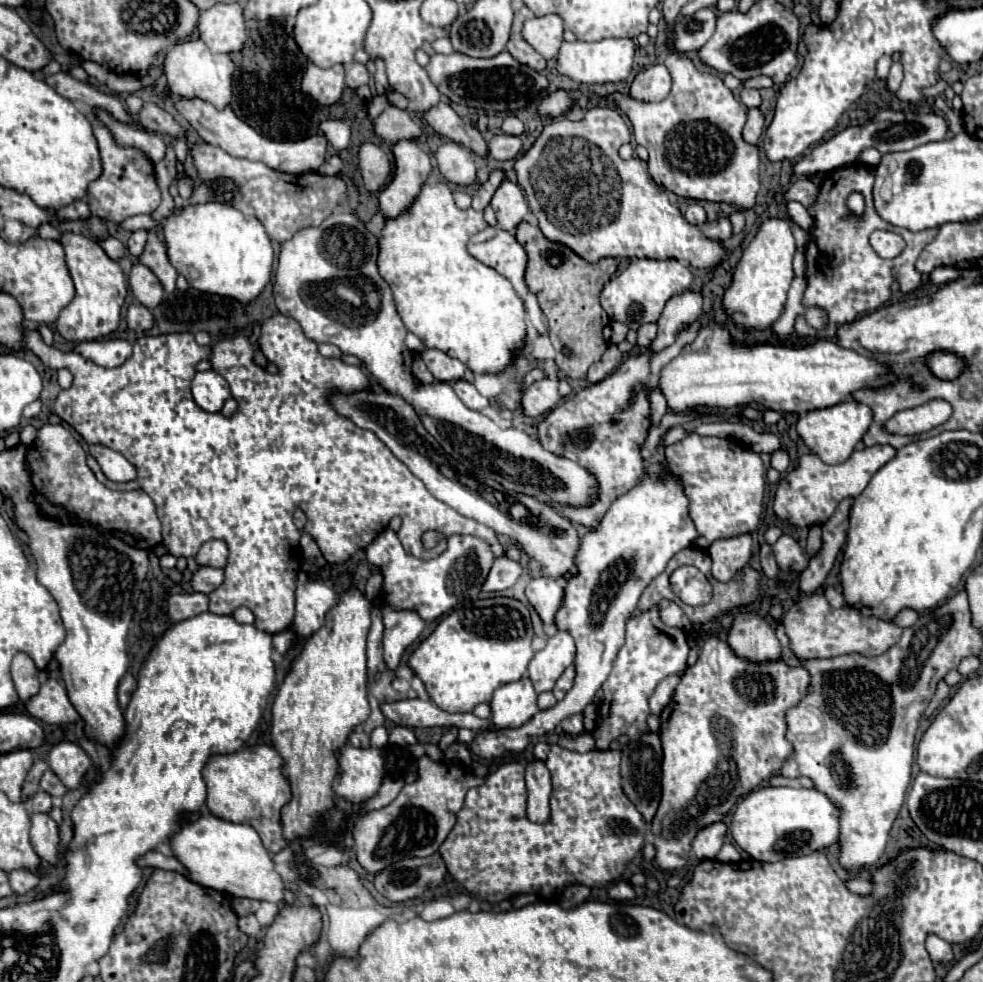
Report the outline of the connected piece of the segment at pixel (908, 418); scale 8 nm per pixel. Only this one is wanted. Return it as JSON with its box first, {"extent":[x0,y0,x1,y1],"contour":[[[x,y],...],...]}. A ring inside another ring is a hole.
{"extent":[883,399,953,435],"contour":[[[933,399],[929,403],[923,403],[913,409],[903,409],[895,413],[883,429],[887,433],[895,435],[917,435],[923,431],[929,431],[937,425],[943,425],[951,417],[953,407],[943,399]]]}

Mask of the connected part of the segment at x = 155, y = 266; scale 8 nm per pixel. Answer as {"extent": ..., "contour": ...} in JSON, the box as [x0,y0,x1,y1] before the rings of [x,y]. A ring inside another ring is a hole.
{"extent":[139,231,177,293],"contour":[[[155,231],[149,233],[147,245],[143,249],[143,253],[139,255],[139,263],[143,263],[145,267],[149,267],[157,279],[161,281],[163,289],[167,293],[175,291],[175,279],[177,279],[177,271],[173,269],[173,265],[167,259],[167,249],[165,243],[155,235]]]}

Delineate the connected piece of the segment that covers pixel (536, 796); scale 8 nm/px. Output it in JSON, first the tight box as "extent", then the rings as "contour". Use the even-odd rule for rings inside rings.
{"extent":[527,761,551,821],"contour":[[[543,761],[527,765],[527,817],[529,821],[549,821],[549,797],[551,797],[551,775]]]}

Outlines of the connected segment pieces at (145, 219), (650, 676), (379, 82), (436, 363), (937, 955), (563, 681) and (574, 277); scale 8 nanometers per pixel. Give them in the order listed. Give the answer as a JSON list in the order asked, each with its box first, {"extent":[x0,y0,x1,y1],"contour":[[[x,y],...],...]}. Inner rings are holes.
[{"extent":[119,215,157,231],"contour":[[[133,215],[133,217],[127,217],[125,221],[119,223],[123,229],[127,231],[137,231],[137,229],[153,229],[157,223],[149,217],[149,215]]]},{"extent":[593,605,689,749],"contour":[[[653,605],[649,611],[629,617],[625,645],[619,649],[619,653],[613,661],[611,675],[603,683],[605,699],[599,705],[601,723],[593,731],[593,737],[603,743],[603,745],[597,745],[599,749],[607,749],[609,745],[605,745],[605,743],[611,743],[621,735],[627,735],[629,739],[637,739],[649,731],[649,727],[647,727],[647,717],[651,715],[649,697],[653,695],[653,691],[661,679],[685,671],[685,667],[687,667],[685,661],[687,661],[689,651],[687,633],[677,627],[670,630],[665,629],[665,625],[659,617],[657,605]]]},{"extent":[373,59,387,95],"contour":[[[377,59],[375,65],[377,65],[377,71],[375,71],[373,79],[375,79],[377,95],[385,95],[385,93],[387,93],[387,75],[385,75],[385,65],[383,65],[381,59]]]},{"extent":[425,349,465,383],"contour":[[[427,349],[425,351],[425,365],[433,373],[435,381],[453,383],[453,381],[463,379],[463,373],[465,373],[465,365],[461,361],[451,359],[449,355],[445,355],[439,349]]]},{"extent":[927,935,953,965],"contour":[[[929,935],[927,939],[927,951],[931,955],[931,959],[935,963],[941,963],[941,965],[951,965],[953,963],[953,949],[947,941],[943,941],[941,937],[937,935]]]},{"extent":[553,665,575,699],"contour":[[[569,665],[569,667],[565,669],[565,673],[559,677],[559,681],[555,683],[553,695],[555,695],[557,699],[563,699],[563,697],[565,697],[565,693],[573,687],[573,679],[575,679],[575,667],[573,667],[573,665]]]},{"extent":[517,223,607,379],"contour":[[[521,223],[517,227],[517,241],[527,251],[527,271],[525,283],[529,291],[537,297],[549,327],[549,337],[553,347],[557,349],[555,363],[557,367],[571,379],[585,379],[589,365],[601,359],[607,349],[607,343],[601,335],[607,325],[607,313],[599,305],[599,293],[603,289],[603,271],[595,263],[587,263],[577,253],[561,243],[553,243],[545,239],[539,227]],[[567,345],[571,355],[563,355],[561,347]]]}]

